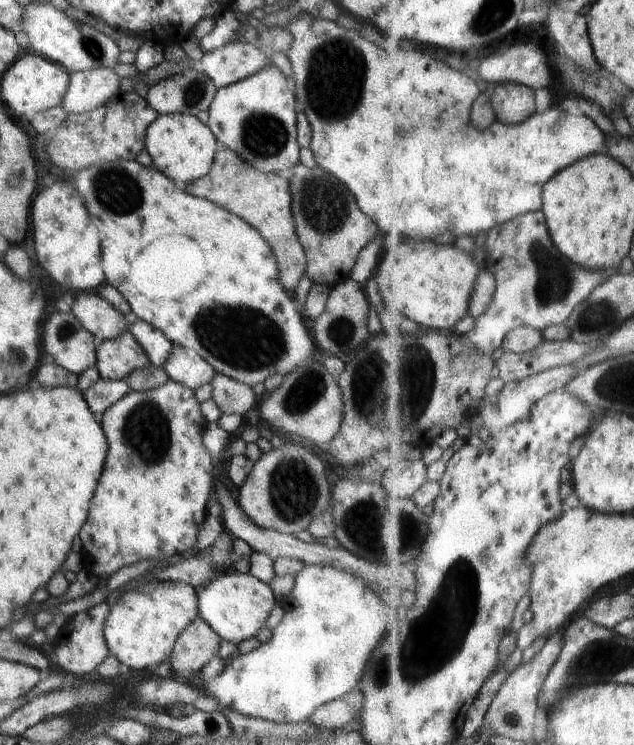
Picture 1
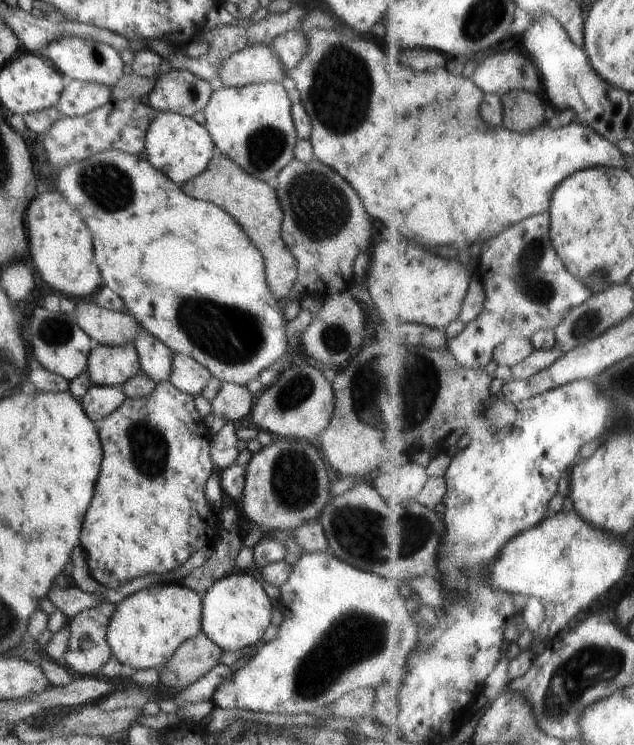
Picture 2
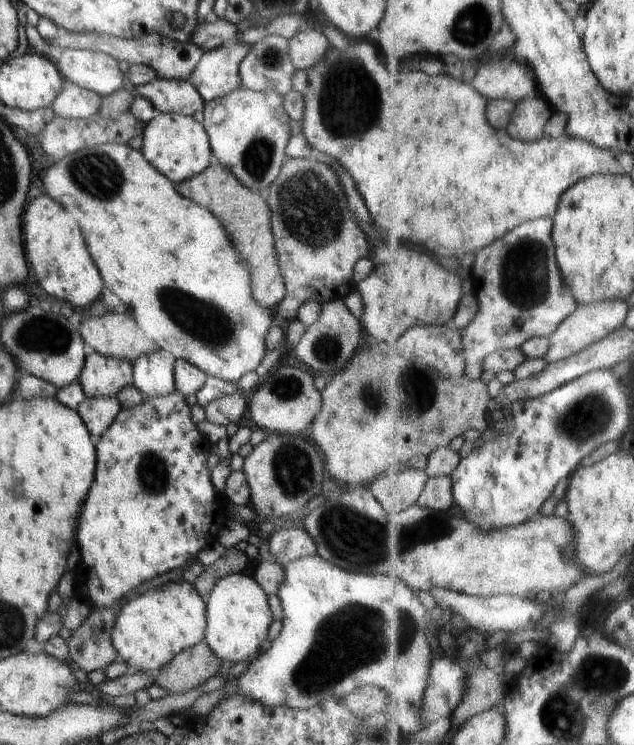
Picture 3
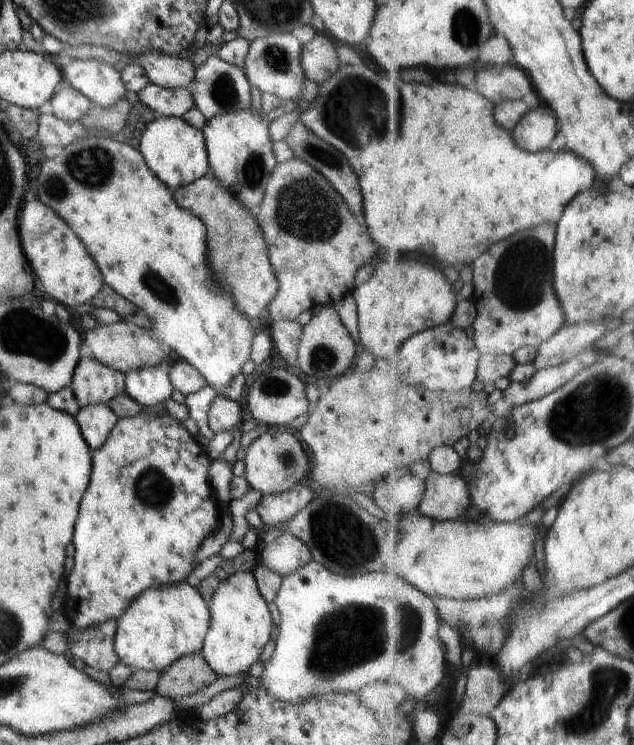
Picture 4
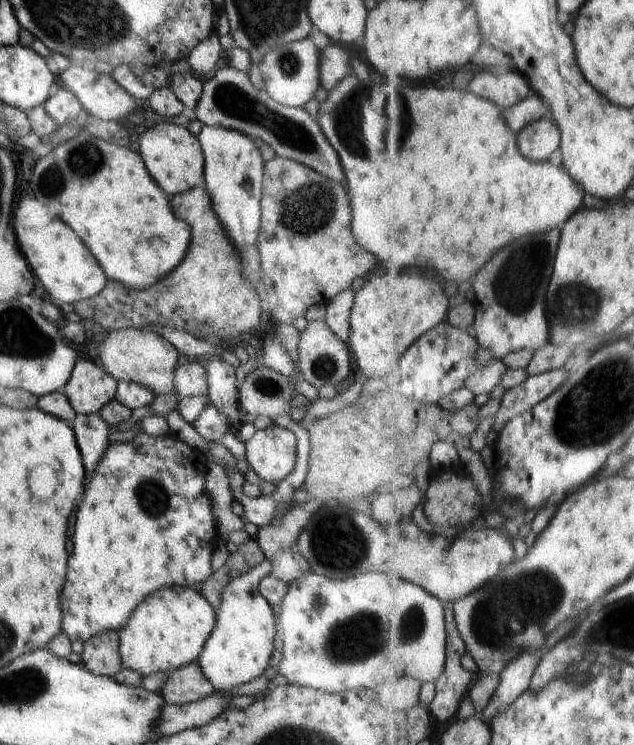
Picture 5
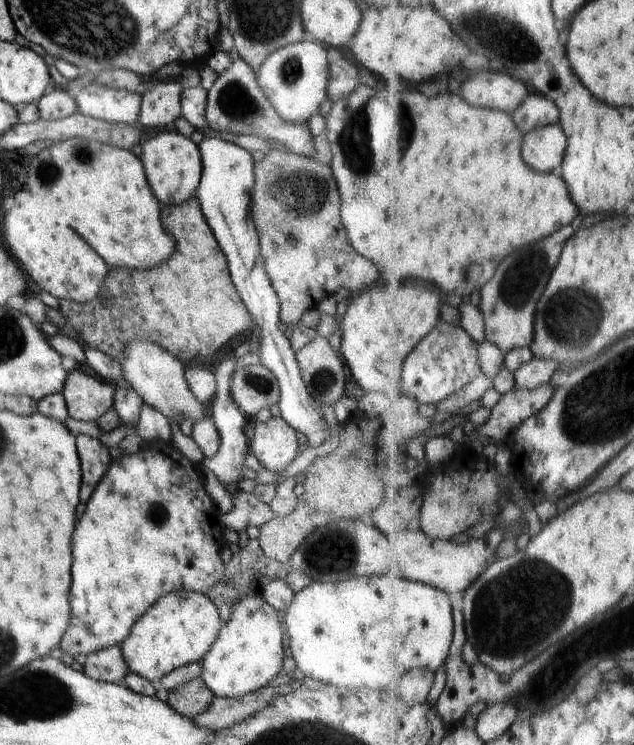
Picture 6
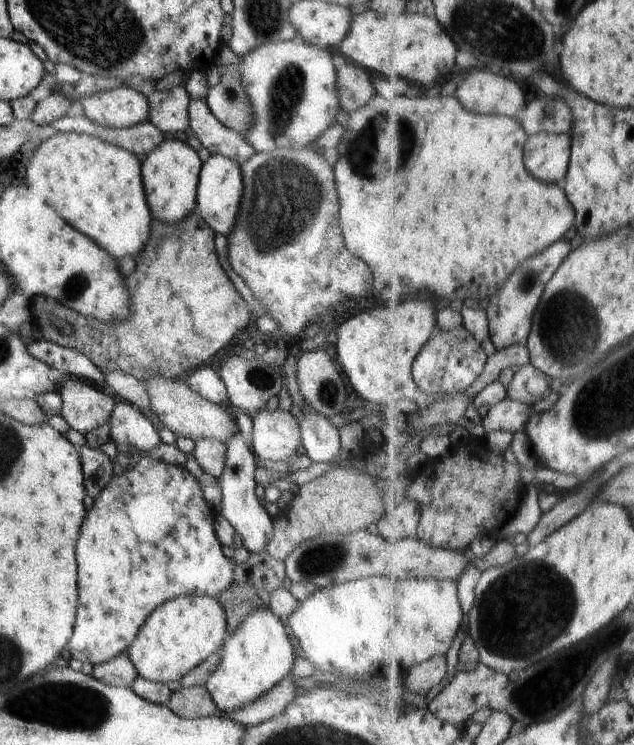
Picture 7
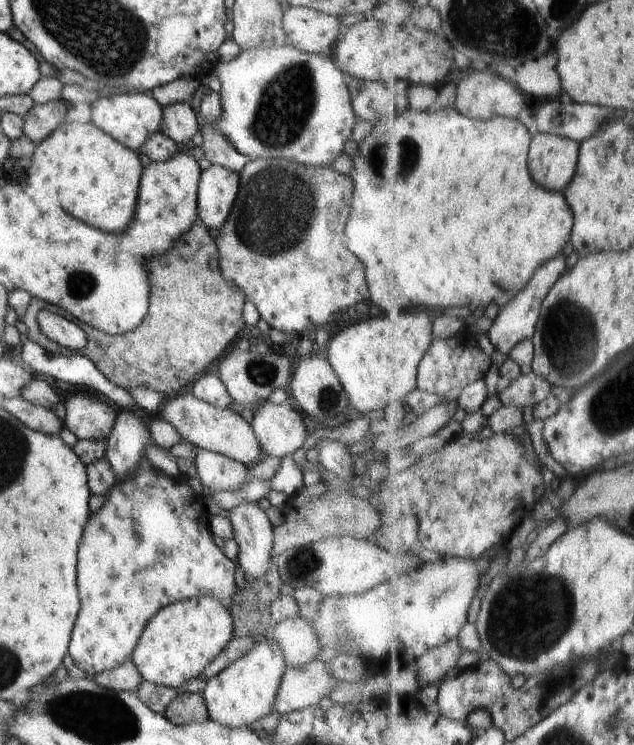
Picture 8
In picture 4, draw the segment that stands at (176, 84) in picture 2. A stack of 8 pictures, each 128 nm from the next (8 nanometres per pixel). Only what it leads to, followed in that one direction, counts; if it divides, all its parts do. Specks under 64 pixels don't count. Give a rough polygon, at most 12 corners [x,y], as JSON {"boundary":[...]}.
{"boundary":[[150,81],[139,101],[160,116],[182,117],[194,108],[187,88]]}

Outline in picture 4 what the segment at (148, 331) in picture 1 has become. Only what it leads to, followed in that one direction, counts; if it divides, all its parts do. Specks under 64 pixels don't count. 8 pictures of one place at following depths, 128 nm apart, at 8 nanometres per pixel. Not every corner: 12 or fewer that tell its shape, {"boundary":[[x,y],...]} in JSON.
{"boundary":[[172,361],[130,370],[123,393],[146,408],[171,398]]}

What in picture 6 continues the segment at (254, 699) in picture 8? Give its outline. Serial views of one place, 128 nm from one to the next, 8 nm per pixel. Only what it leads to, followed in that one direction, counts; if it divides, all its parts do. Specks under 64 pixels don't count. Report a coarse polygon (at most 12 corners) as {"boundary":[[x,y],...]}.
{"boundary":[[244,594],[202,659],[220,698],[284,672],[276,611]]}

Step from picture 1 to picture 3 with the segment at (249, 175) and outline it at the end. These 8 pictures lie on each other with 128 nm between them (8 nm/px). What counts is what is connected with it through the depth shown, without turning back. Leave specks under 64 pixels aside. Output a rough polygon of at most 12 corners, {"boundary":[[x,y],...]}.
{"boundary":[[209,165],[176,191],[216,214],[249,264],[253,298],[286,286],[266,195]]}

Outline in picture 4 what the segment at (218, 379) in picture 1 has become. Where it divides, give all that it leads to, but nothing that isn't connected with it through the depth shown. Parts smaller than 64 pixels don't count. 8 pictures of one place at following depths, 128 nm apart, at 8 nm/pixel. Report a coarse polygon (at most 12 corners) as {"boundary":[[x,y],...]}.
{"boundary":[[214,398],[206,416],[212,434],[238,428],[240,404]]}

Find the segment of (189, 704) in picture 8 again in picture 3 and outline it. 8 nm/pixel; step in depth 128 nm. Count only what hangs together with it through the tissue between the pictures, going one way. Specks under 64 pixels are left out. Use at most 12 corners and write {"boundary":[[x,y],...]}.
{"boundary":[[203,641],[153,674],[170,694],[200,687],[224,668]]}

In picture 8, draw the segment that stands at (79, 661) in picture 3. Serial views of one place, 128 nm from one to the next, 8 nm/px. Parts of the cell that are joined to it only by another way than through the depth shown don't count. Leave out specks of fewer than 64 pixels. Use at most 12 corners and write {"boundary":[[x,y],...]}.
{"boundary":[[128,659],[112,670],[94,674],[98,686],[135,693],[142,676]]}

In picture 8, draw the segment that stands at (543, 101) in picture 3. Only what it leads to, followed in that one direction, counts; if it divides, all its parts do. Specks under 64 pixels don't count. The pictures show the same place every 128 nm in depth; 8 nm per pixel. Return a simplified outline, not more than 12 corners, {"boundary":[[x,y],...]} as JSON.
{"boundary":[[533,137],[530,170],[564,193],[577,177],[581,142]]}

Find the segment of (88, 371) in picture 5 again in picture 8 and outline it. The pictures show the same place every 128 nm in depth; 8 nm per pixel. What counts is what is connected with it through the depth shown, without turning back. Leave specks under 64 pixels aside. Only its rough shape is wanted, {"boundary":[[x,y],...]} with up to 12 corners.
{"boundary":[[91,391],[66,402],[78,440],[107,442],[118,409]]}

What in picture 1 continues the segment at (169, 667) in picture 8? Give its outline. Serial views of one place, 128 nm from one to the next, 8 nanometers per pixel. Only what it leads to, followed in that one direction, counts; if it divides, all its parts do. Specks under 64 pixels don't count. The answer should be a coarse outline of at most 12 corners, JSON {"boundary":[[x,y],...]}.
{"boundary":[[192,586],[128,590],[103,627],[132,671],[169,660],[199,616]]}

